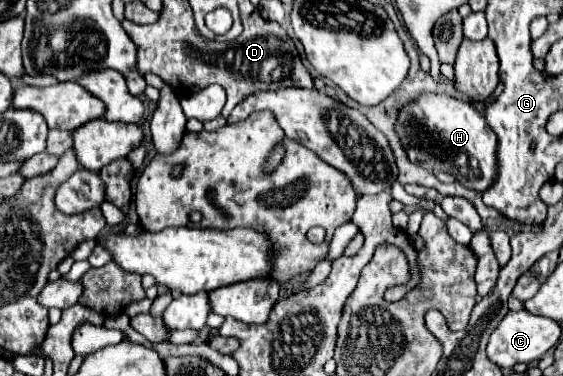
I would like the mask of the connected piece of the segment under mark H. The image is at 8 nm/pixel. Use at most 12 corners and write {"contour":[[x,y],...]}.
{"contour":[[446,93],[406,105],[396,123],[410,161],[486,191],[498,139]]}

